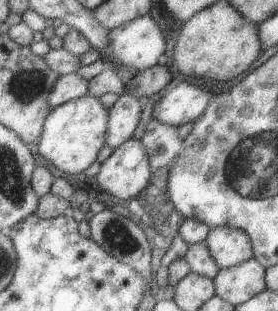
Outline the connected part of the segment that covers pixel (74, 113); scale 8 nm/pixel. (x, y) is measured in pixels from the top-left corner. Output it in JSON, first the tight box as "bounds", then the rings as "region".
{"bounds":[33,94,108,173],"region":[[[85,94],[54,107],[45,118],[39,141],[33,149],[65,173],[81,173],[98,156],[108,137],[108,109],[99,98]]]}

